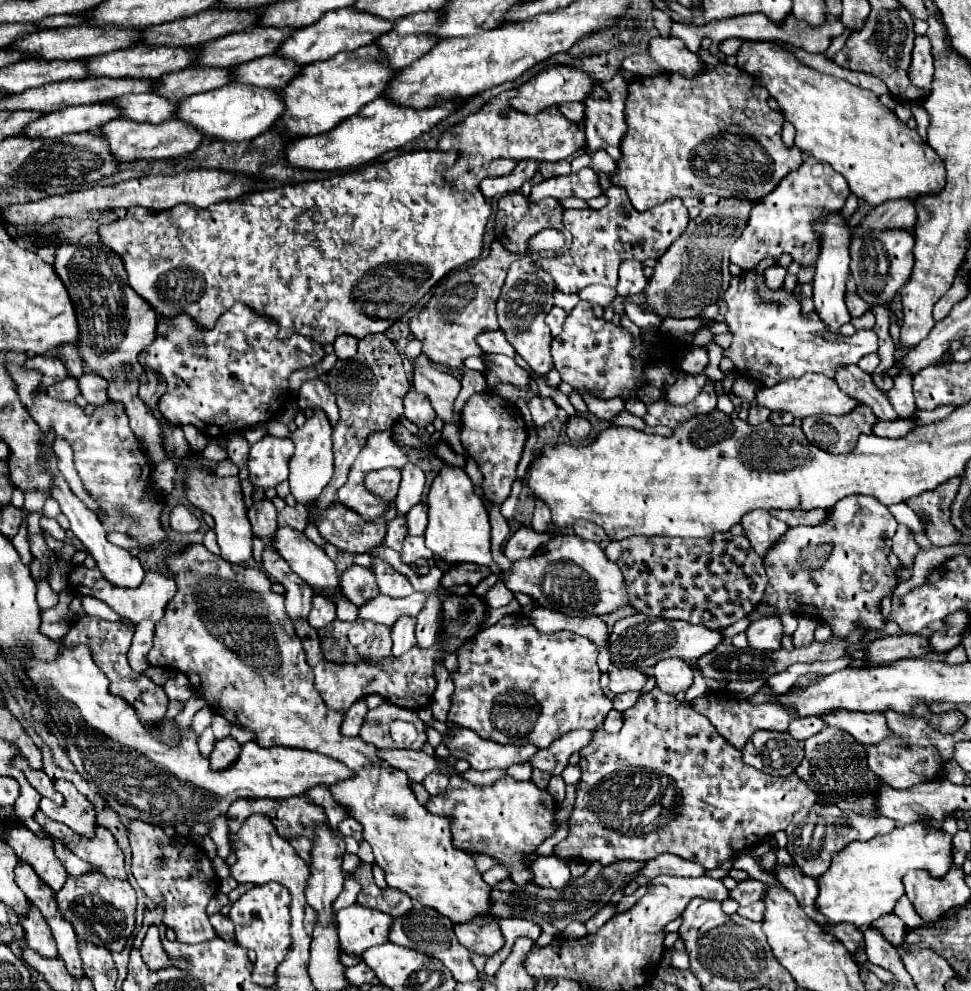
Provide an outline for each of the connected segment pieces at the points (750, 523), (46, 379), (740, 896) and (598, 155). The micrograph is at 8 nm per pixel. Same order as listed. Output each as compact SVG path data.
M756 509L750 511L744 519L742 519L746 537L750 539L754 551L760 557L766 557L766 553L772 549L772 545L788 531L788 525L776 517L772 517L768 511L764 509Z
M30 357L26 363L24 363L26 369L38 369L42 371L42 385L40 389L48 389L52 383L60 381L60 379L66 379L68 373L62 365L60 359L46 359L46 357Z
M756 879L740 881L738 887L734 891L730 891L730 897L736 899L740 905L750 905L750 903L762 901L764 895L766 895L766 885Z
M596 151L594 159L574 159L572 161L572 171L580 171L584 167L590 167L596 173L604 173L610 177L610 173L614 173L616 163L612 161L612 157L608 157L606 151Z

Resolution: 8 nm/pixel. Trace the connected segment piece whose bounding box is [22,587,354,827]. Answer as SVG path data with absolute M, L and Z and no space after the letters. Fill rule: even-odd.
M66 587L60 591L56 607L40 611L40 633L58 643L58 657L54 661L28 659L22 663L22 669L62 735L76 771L94 785L96 793L100 793L124 821L140 819L160 827L164 827L164 823L212 823L216 817L226 815L228 807L240 797L284 799L304 795L316 785L332 785L324 781L338 783L354 777L354 771L344 763L322 753L292 747L266 749L256 741L242 745L242 753L232 767L212 771L208 759L198 751L198 737L190 729L182 735L178 747L170 747L170 737L178 731L172 721L162 723L160 735L146 731L134 709L124 699L110 695L108 679L92 661L90 649L86 645L62 645L62 637L72 625L68 619L72 599L74 593Z

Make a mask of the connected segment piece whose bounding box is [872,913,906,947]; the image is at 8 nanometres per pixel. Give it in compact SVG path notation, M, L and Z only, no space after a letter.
M890 913L890 915L886 915L886 917L878 919L878 921L874 921L872 927L878 929L878 931L888 939L890 945L894 945L894 947L902 947L900 943L904 941L906 927L904 927L904 923L902 923L894 913Z

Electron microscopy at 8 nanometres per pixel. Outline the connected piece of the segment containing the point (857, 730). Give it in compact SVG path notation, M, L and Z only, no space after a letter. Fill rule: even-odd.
M826 713L822 719L826 725L850 733L862 745L878 743L890 733L884 713Z

